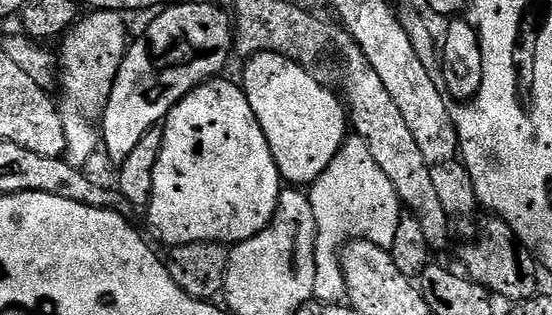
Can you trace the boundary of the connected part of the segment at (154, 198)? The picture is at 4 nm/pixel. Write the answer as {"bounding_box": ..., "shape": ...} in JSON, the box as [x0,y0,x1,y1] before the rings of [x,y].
{"bounding_box":[147,77,283,249],"shape":[[[214,77],[206,80],[204,83],[198,84],[193,91],[187,94],[170,109],[169,114],[163,120],[165,132],[163,133],[163,145],[159,153],[159,161],[155,165],[155,185],[151,189],[151,197],[149,198],[149,206],[147,214],[149,214],[149,223],[153,226],[153,231],[166,243],[166,248],[172,249],[179,245],[187,245],[188,243],[213,242],[232,245],[234,243],[242,243],[247,241],[265,228],[270,221],[273,220],[273,214],[277,208],[277,202],[283,190],[283,180],[279,169],[275,165],[275,157],[269,148],[267,137],[263,133],[263,129],[259,125],[256,113],[251,109],[251,101],[245,96],[244,86],[232,83],[224,77]]]}

